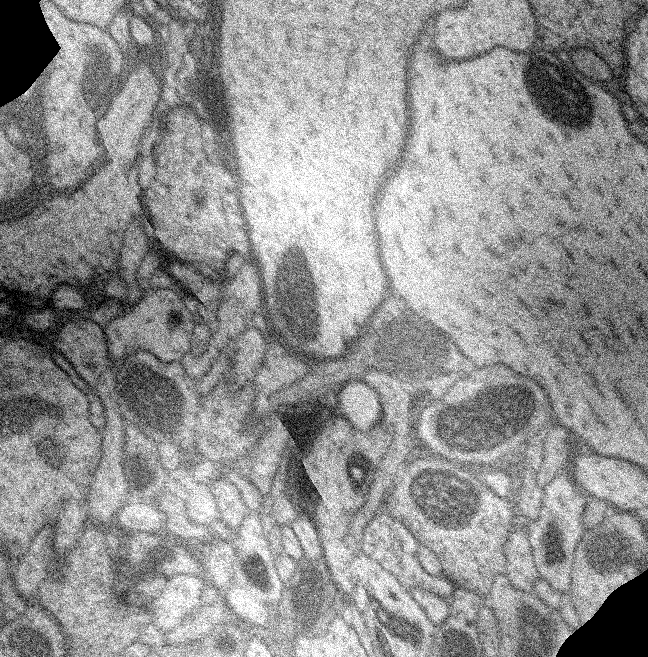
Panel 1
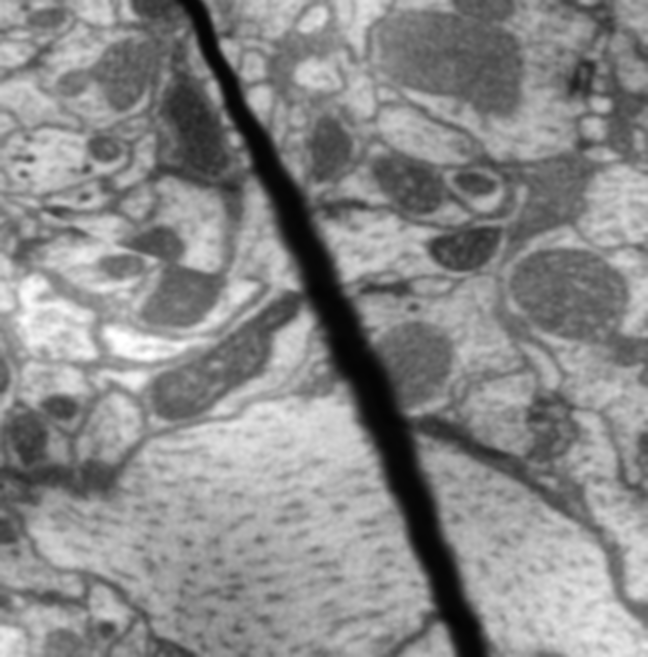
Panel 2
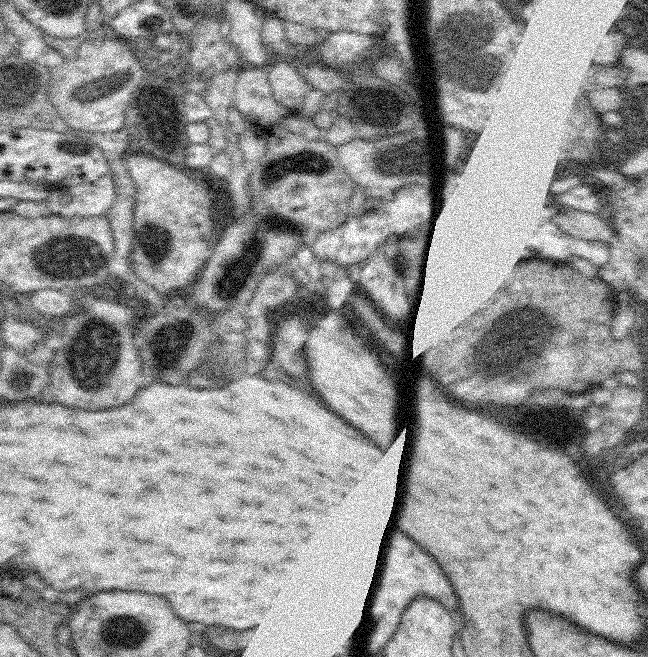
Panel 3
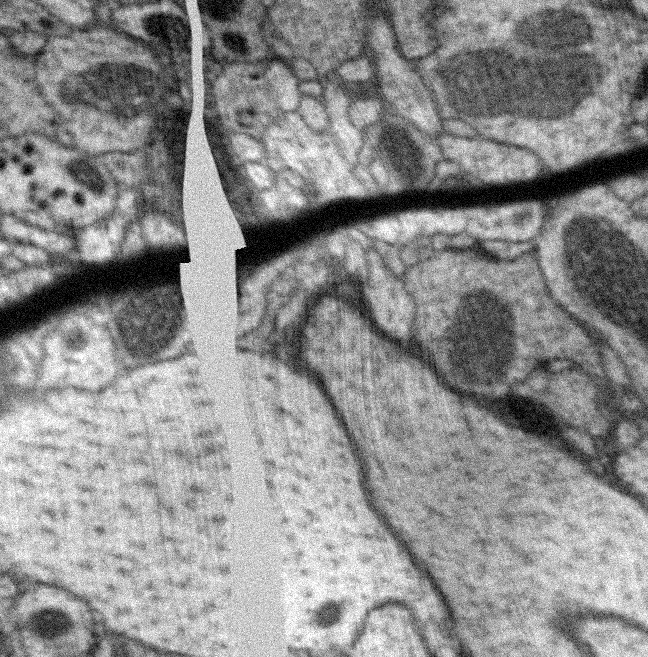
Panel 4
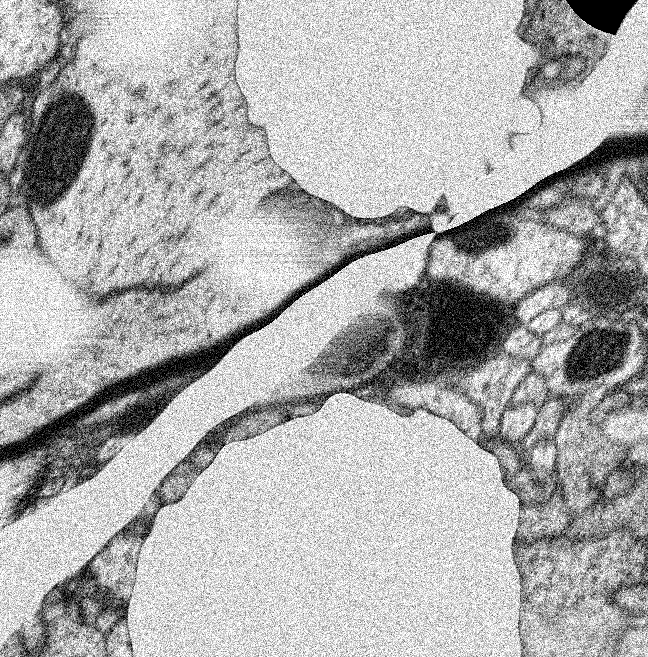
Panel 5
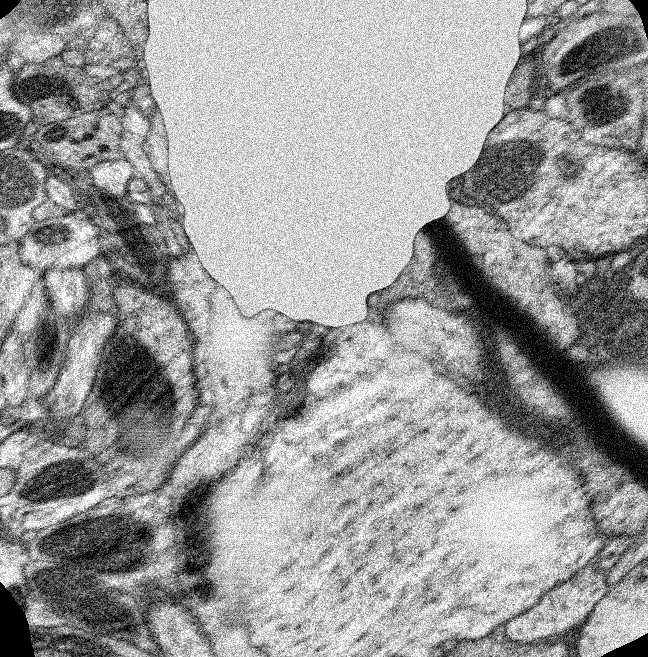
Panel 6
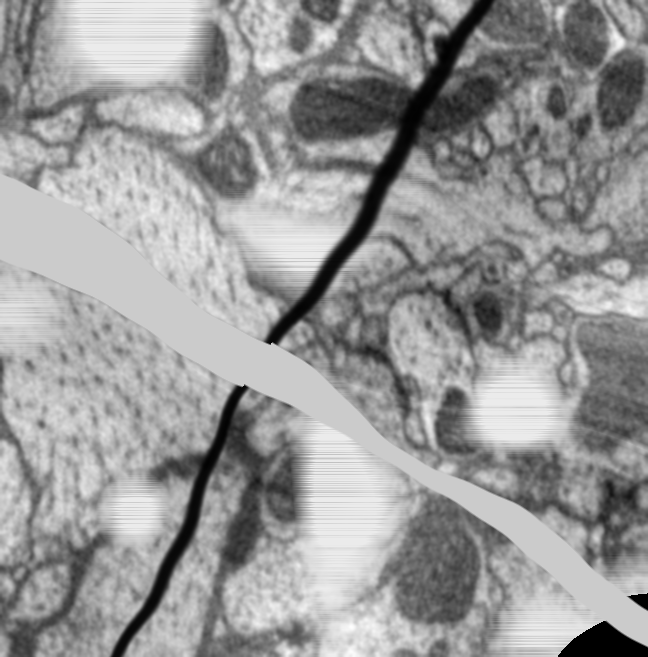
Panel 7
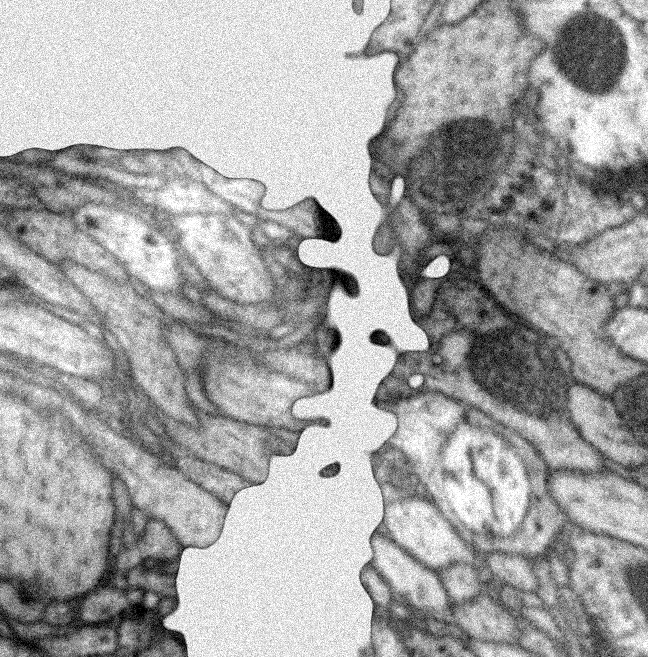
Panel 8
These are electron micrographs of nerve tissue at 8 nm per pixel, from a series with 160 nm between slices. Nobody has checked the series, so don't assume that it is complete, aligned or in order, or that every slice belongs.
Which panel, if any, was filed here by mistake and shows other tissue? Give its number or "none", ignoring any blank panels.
8

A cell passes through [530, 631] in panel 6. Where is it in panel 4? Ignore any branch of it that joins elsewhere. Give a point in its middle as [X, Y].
[388, 647]

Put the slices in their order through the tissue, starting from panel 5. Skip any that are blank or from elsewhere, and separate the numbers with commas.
5, 1, 3, 4, 2, 7, 6

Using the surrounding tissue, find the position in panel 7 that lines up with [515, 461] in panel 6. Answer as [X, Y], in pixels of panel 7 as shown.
[143, 474]

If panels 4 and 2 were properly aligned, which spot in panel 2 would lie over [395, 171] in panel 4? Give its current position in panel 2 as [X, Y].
[320, 139]

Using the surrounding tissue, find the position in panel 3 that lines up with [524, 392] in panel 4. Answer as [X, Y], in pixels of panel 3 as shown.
[543, 405]

